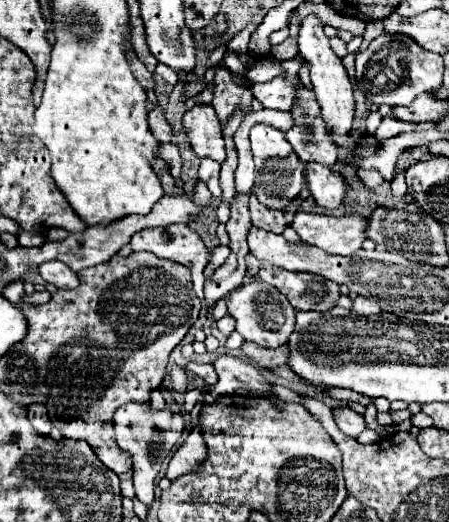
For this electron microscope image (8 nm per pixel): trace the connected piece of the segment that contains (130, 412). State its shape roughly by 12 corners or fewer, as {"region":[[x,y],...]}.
{"region":[[151,404],[115,412],[133,456],[135,496],[155,500],[163,460],[189,434],[181,414]]}

